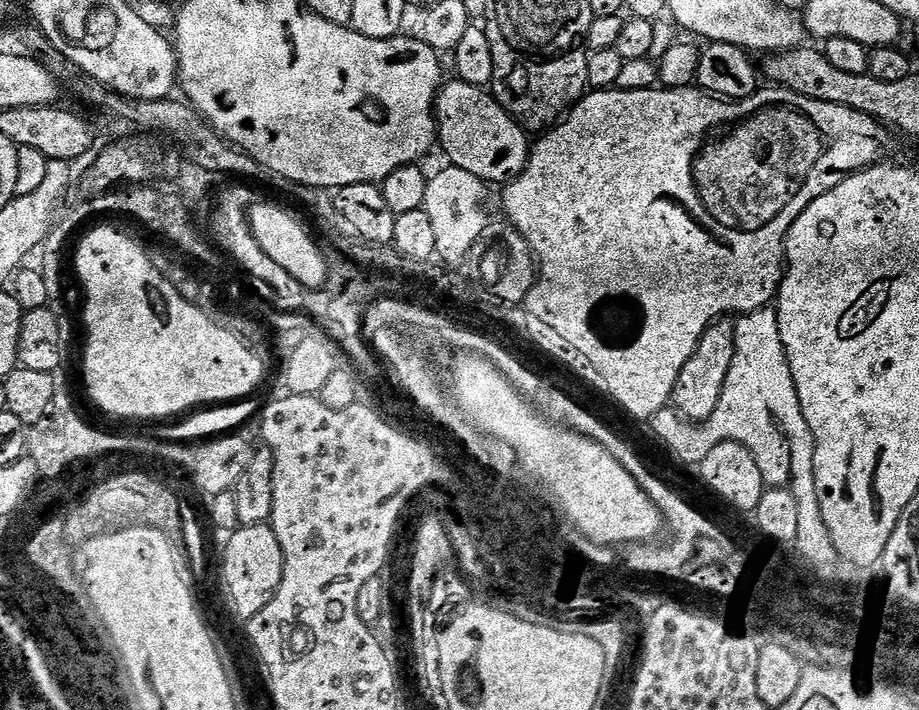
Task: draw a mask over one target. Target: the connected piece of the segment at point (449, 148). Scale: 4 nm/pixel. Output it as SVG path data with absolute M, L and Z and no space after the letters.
M461 80L441 87L435 106L437 137L451 165L478 176L485 184L507 184L524 172L530 155L527 131L489 91Z

